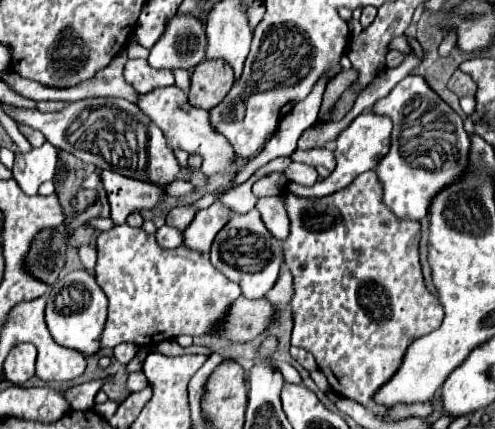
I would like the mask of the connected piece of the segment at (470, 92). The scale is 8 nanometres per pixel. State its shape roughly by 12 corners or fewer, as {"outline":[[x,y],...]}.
{"outline":[[461,69],[447,85],[457,97],[475,97],[477,85]]}

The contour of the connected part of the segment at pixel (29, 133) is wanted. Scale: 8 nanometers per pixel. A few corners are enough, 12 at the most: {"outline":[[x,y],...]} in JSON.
{"outline":[[17,125],[19,131],[27,137],[33,147],[41,147],[45,143],[43,133]]}

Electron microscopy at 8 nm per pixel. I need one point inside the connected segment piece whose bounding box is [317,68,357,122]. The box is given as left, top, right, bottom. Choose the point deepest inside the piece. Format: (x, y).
(342, 81)

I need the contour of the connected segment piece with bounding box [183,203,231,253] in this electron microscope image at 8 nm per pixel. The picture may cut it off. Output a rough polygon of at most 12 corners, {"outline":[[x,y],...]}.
{"outline":[[221,203],[197,211],[183,245],[207,253],[231,209]]}

